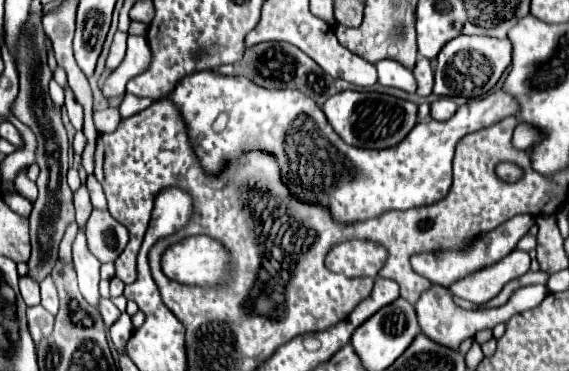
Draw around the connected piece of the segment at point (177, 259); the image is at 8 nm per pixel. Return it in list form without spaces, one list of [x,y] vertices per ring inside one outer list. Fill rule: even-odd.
[[[190,236],[184,238],[182,242],[172,244],[164,254],[162,254],[162,268],[164,274],[176,282],[188,282],[188,284],[224,284],[230,280],[228,272],[228,254],[220,242],[208,238],[208,236]]]

